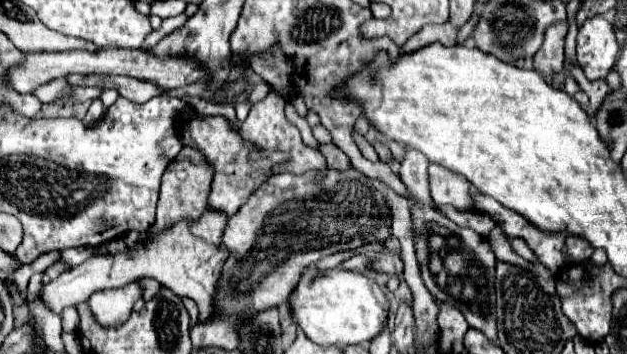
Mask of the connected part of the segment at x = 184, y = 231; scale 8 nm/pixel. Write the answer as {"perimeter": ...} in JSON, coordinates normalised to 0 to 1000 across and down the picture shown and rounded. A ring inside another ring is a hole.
{"perimeter":[[[330,585],[317,619],[295,613],[276,641],[244,658],[238,675],[222,675],[215,692],[203,698],[203,709],[142,726],[136,743],[69,805],[65,839],[88,884],[97,884],[100,867],[139,850],[148,822],[161,822],[171,811],[196,811],[206,794],[244,782],[266,816],[273,816],[279,833],[305,839],[317,867],[317,901],[327,907],[340,890],[337,856],[352,777],[352,754],[362,732],[362,703],[352,686],[359,630],[362,607],[356,596],[340,596],[337,585]]]}

